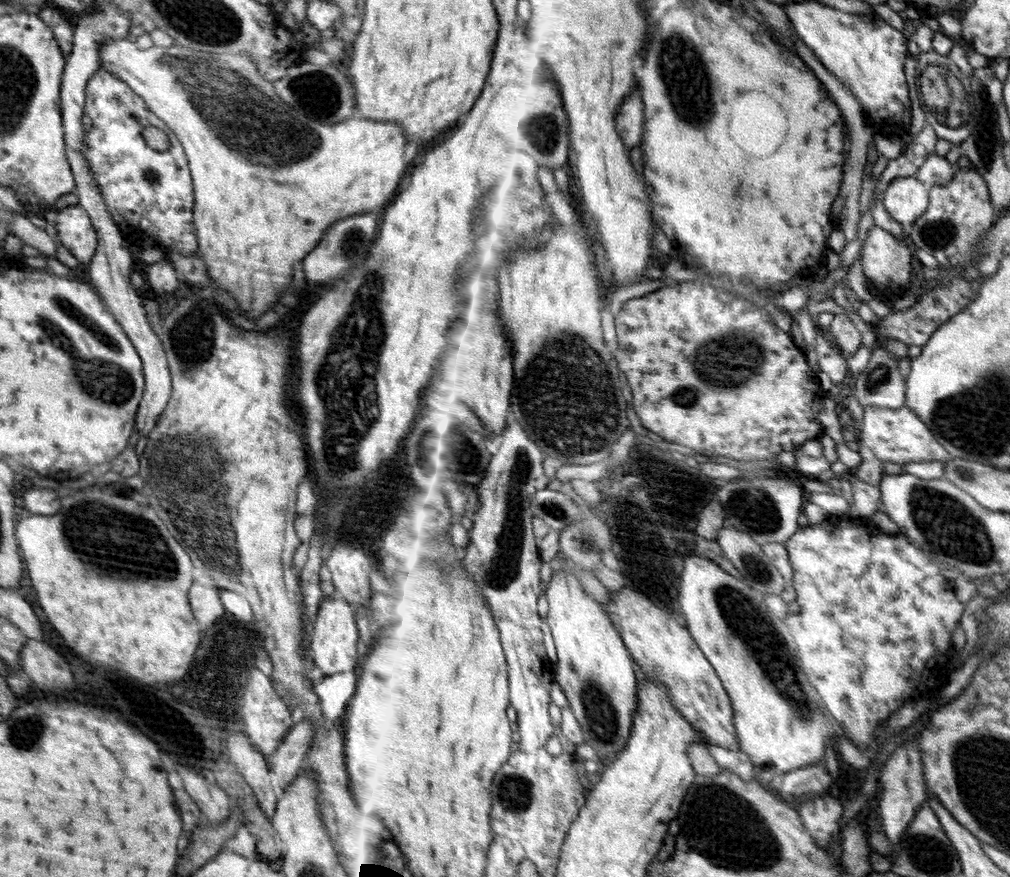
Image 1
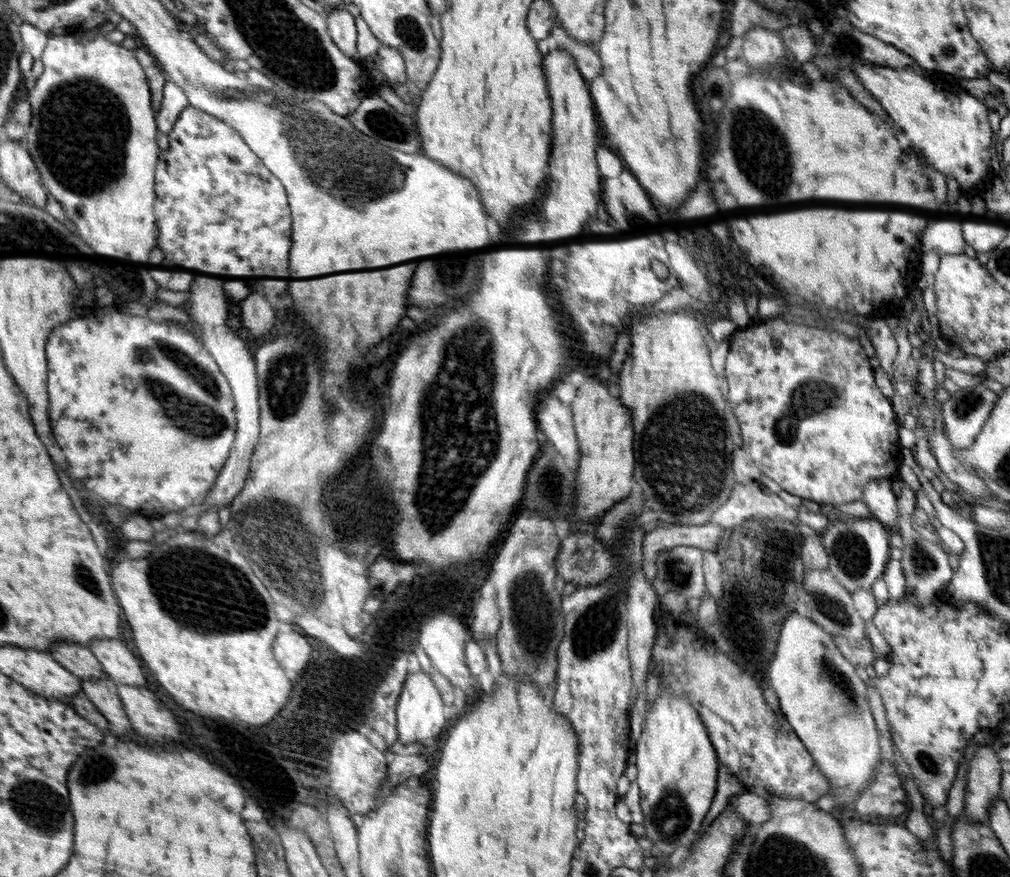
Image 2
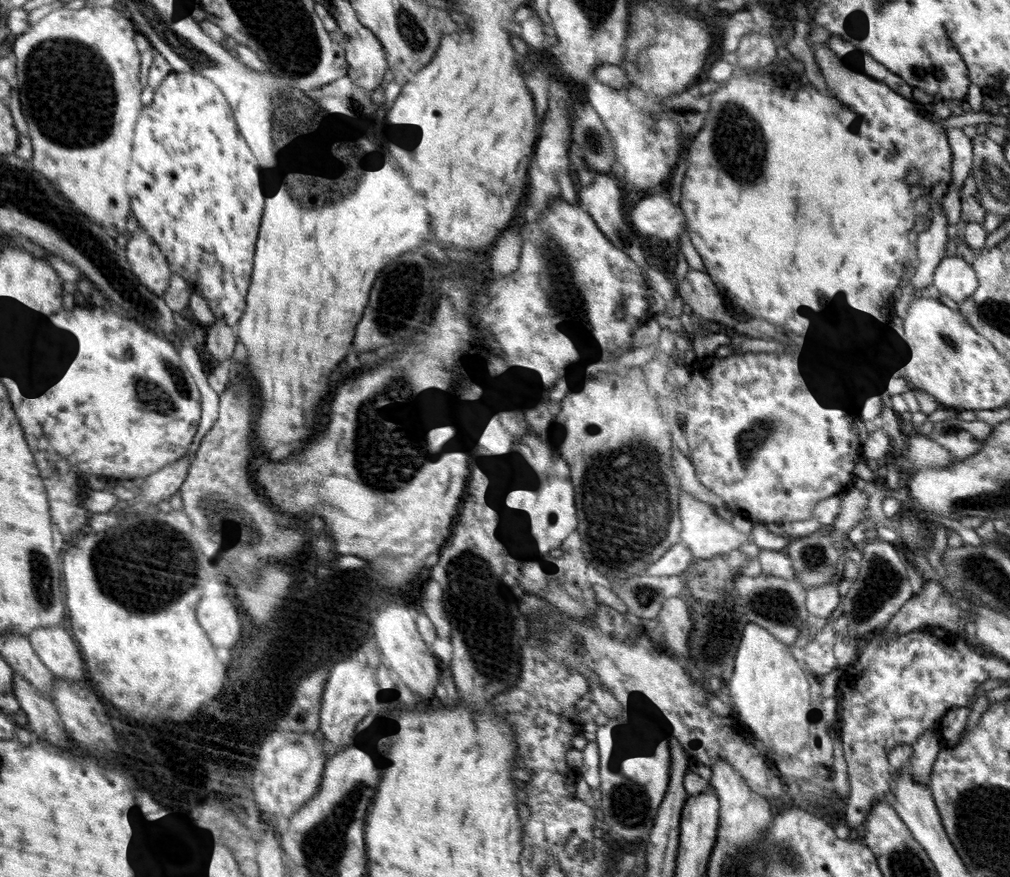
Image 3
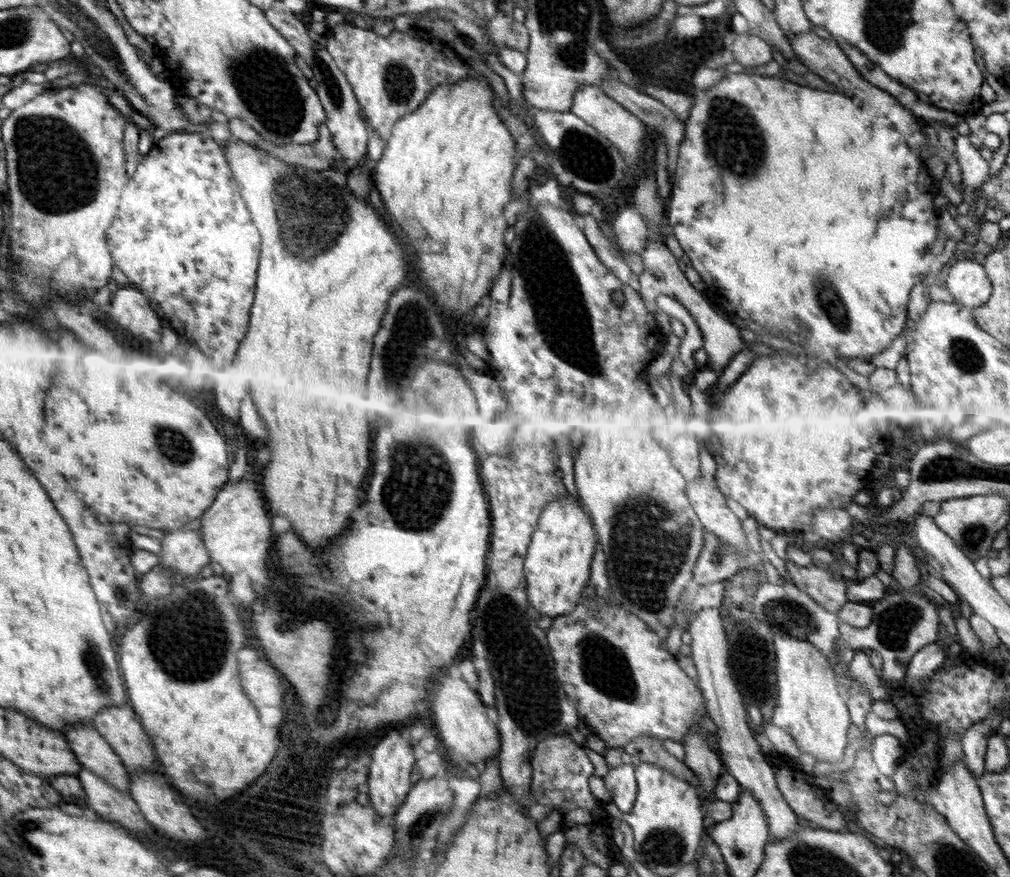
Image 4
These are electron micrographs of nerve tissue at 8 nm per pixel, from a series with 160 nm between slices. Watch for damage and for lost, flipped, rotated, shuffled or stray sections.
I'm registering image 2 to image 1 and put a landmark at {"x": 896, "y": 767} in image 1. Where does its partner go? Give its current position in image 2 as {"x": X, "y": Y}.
{"x": 969, "y": 800}

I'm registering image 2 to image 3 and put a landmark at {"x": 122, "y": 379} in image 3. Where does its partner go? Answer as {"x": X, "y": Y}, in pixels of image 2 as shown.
{"x": 147, "y": 395}

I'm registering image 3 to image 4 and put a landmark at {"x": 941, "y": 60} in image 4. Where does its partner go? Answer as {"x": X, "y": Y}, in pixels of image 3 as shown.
{"x": 931, "y": 50}

